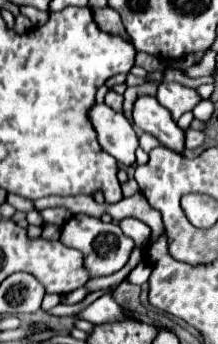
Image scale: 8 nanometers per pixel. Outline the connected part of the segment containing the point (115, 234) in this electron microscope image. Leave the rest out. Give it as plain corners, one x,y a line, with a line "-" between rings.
75,214
69,222
63,224
63,232
61,232
61,242
69,248
75,248
79,252
83,252
85,256
85,268
89,270
91,278
97,278
97,276
107,276
107,274
113,274
117,270
121,270
127,260
129,260
129,254
133,250
133,240
127,238
119,224
115,222
101,222
99,218
93,218
93,216
87,216
87,214

